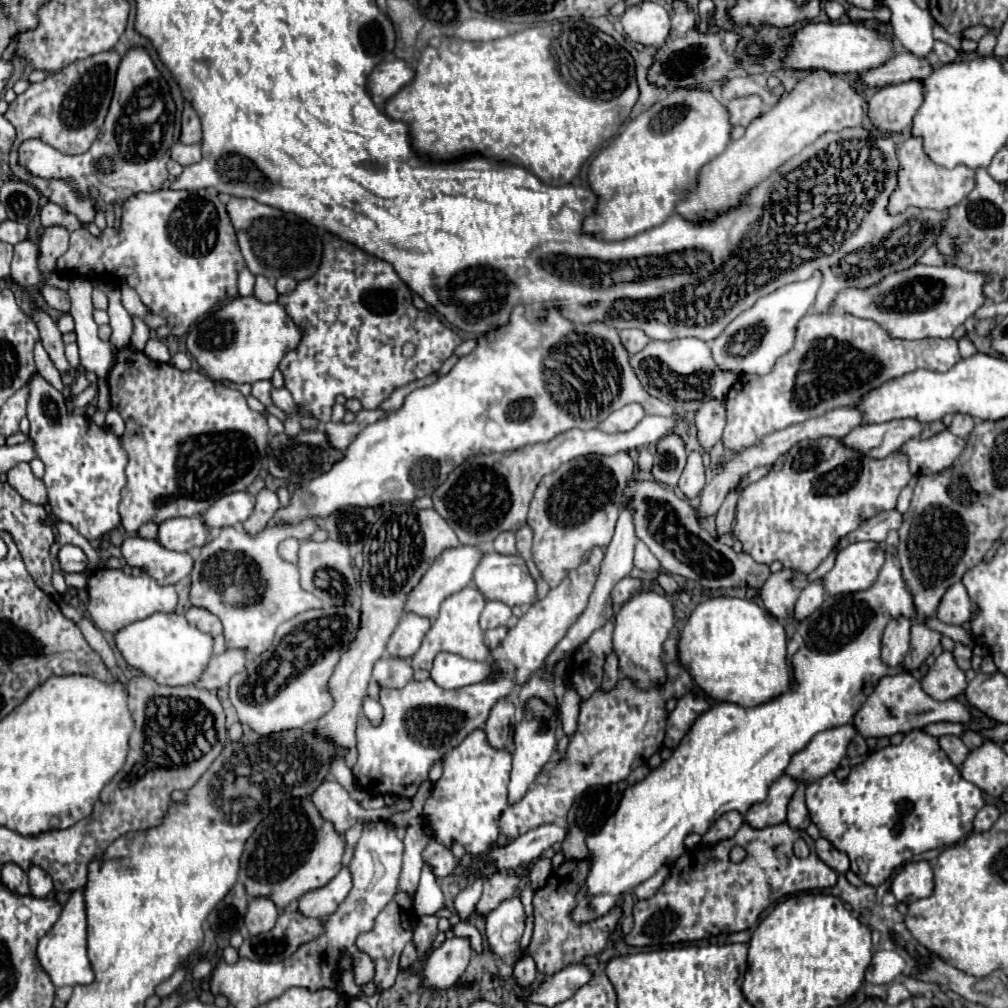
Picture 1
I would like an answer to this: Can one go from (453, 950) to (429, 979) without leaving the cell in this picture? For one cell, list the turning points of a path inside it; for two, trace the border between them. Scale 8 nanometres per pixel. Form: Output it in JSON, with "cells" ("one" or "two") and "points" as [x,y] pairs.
{"cells":"one","points":[[448,967]]}

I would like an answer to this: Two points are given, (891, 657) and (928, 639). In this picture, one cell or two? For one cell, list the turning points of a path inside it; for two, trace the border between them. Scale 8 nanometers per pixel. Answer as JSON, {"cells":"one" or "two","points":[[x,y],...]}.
{"cells":"two","points":[[902,665],[903,660],[905,659],[905,656],[907,655],[907,652],[910,648],[910,629],[913,620]]}

